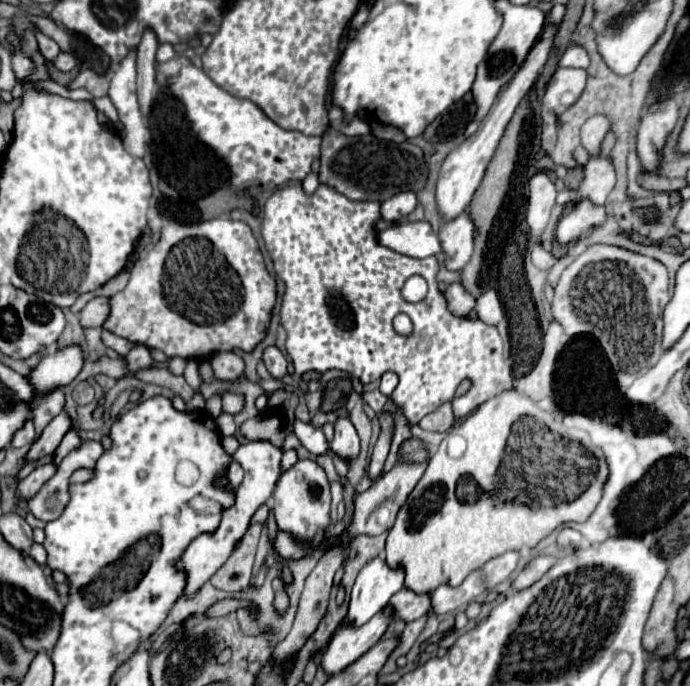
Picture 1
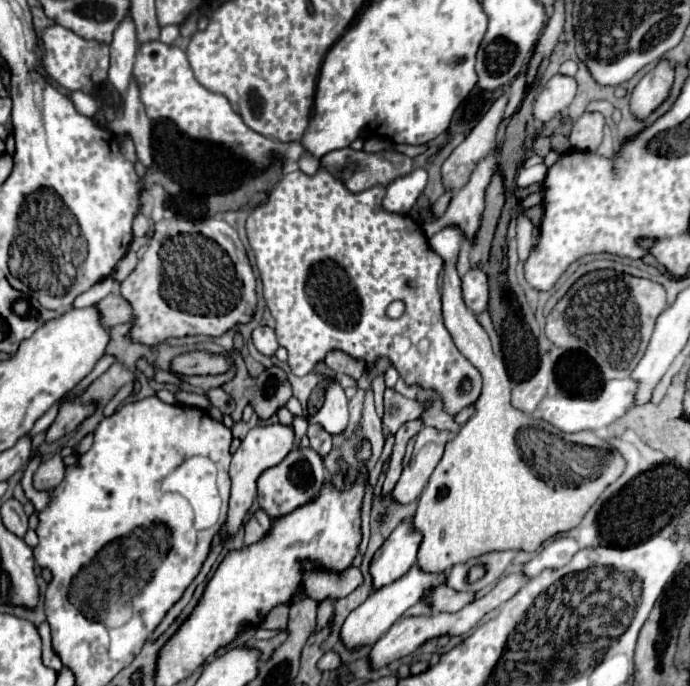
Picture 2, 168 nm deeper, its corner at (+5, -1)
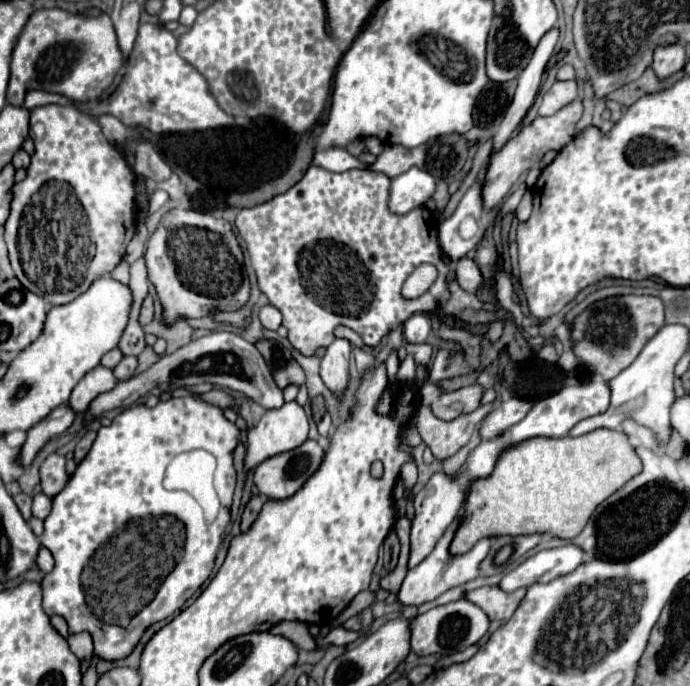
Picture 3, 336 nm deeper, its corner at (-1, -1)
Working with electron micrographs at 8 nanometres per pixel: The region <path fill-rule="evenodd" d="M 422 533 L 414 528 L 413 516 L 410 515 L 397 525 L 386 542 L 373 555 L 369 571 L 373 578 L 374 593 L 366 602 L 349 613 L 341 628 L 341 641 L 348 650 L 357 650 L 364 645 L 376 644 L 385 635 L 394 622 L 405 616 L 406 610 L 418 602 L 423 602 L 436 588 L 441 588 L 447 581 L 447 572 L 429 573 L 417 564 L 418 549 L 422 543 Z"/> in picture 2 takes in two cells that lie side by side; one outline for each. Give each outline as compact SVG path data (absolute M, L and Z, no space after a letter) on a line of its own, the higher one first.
M412 515L397 525L386 542L373 555L369 571L374 589L397 581L408 573L412 565L417 564L422 538L422 533L414 528Z
M418 564L412 565L406 575L400 577L397 581L389 583L374 589L366 602L359 605L349 613L341 628L341 641L348 650L357 650L364 645L376 644L376 641L385 635L386 631L390 629L394 622L398 621L400 617L405 616L406 610L410 609L412 605L418 602L423 602L425 596L429 596L436 588L441 588L447 581L447 572L429 573L421 569Z

